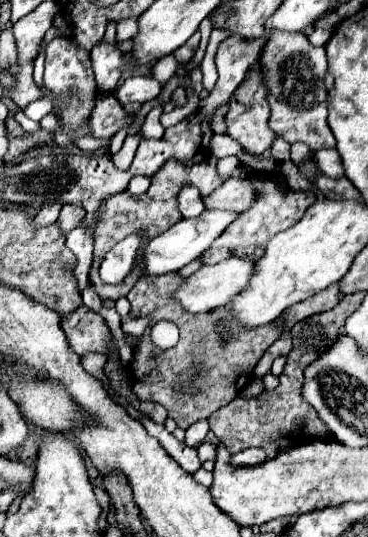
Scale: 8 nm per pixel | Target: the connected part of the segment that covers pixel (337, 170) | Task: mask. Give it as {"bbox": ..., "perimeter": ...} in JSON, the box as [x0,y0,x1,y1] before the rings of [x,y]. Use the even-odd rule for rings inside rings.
{"bbox":[313,150,345,178],"perimeter":[[[317,150],[313,152],[313,160],[317,162],[319,170],[323,174],[327,174],[329,178],[343,178],[345,176],[345,170],[343,170],[343,164],[341,164],[341,156],[337,150]]]}

